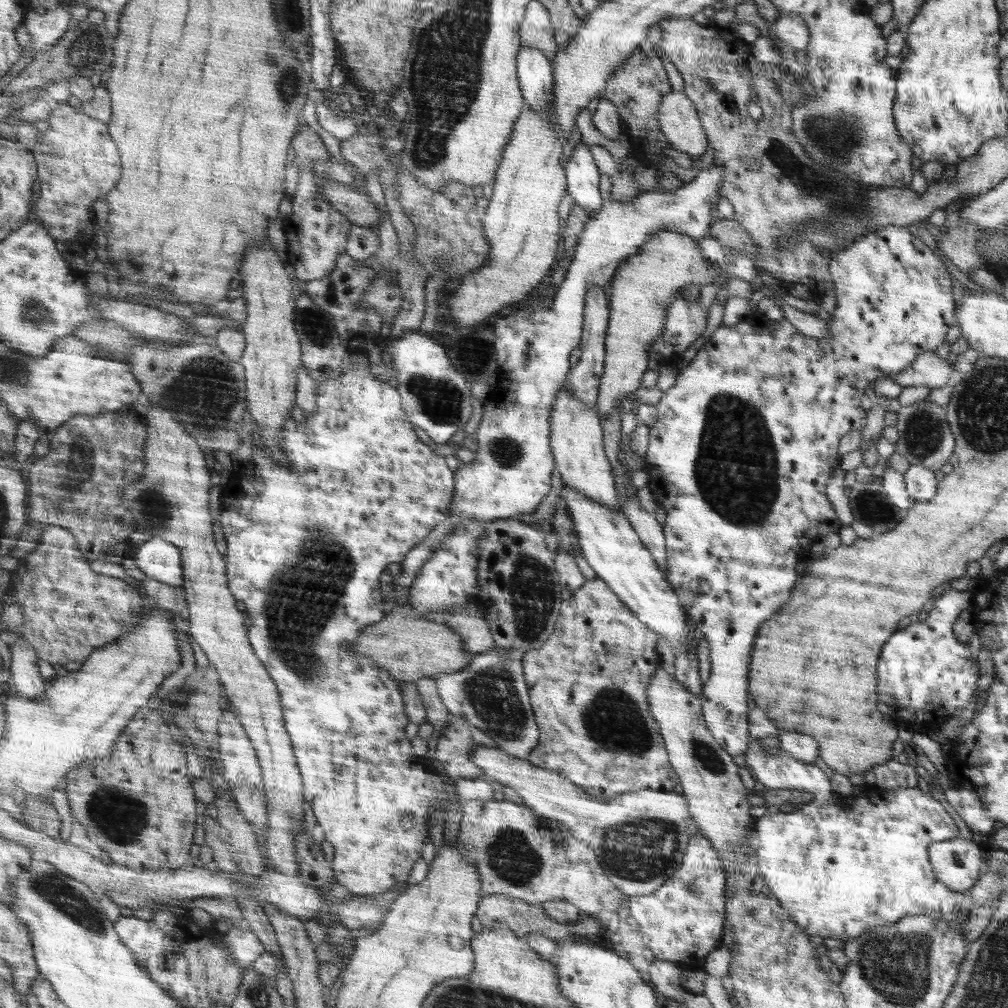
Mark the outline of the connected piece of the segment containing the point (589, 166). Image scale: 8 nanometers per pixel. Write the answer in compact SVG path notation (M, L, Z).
M578 143L572 155L566 157L568 193L576 205L594 216L602 210L602 198L599 190L600 172L588 145Z

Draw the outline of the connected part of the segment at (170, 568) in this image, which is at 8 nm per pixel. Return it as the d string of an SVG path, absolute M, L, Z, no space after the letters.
M152 538L140 545L133 556L139 568L150 578L172 586L186 584L182 548L163 538Z

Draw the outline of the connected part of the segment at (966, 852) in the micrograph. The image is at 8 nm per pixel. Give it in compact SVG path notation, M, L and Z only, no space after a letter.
M957 837L932 843L928 853L938 879L954 892L970 890L979 880L982 852L972 839Z

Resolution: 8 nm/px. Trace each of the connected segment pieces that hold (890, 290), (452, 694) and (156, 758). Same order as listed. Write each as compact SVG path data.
M888 226L855 239L841 251L830 255L830 271L835 285L835 296L838 304L827 321L829 333L827 337L817 339L798 334L792 323L786 319L776 321L776 334L764 324L750 324L746 319L736 326L720 326L702 345L696 357L677 374L674 386L662 393L657 408L657 421L649 427L649 446L645 469L649 476L648 488L656 498L658 506L666 512L665 547L667 558L667 580L678 593L679 600L694 623L695 632L702 634L709 644L710 675L702 688L702 712L706 718L707 728L713 733L718 743L732 756L746 752L748 746L748 664L750 650L756 632L772 615L782 610L784 603L790 599L791 592L797 582L796 562L807 556L811 546L820 541L826 534L837 533L841 522L828 500L826 487L832 470L838 466L838 442L847 432L863 430L866 412L860 408L860 396L866 386L872 386L876 380L884 380L891 374L898 374L911 366L912 361L923 352L930 352L942 346L948 326L954 324L954 298L952 298L952 278L944 264L930 252L930 248L918 237L914 237L906 227Z
M496 648L478 654L469 666L435 678L437 694L450 716L472 724L488 734L498 749L526 759L542 734L534 720L520 653L512 648Z
M142 708L123 732L110 756L83 764L66 778L72 815L88 830L92 840L111 854L114 862L141 873L191 866L199 798L188 770L188 754L172 735L169 725L170 722L162 718L159 710Z

